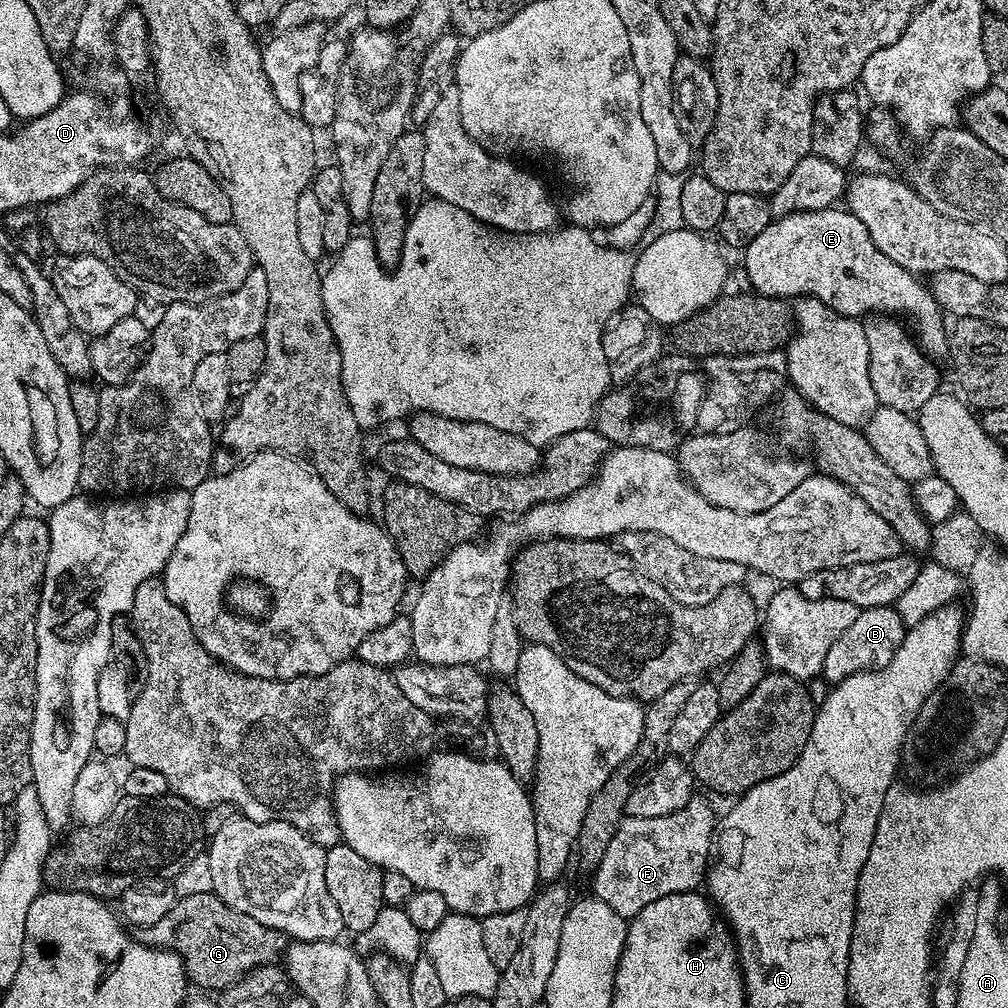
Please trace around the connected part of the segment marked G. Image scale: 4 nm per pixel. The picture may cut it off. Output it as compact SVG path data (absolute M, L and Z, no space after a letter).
M213 891L180 896L174 909L174 920L175 916L176 944L174 944L174 951L180 956L180 961L184 963L184 970L188 973L189 981L195 987L197 984L200 990L228 988L231 984L238 983L247 972L252 972L255 968L262 967L263 964L272 964L275 960L277 963L288 951L290 938L282 930L262 926L262 922L250 918L250 914L242 914L238 910L226 906L226 902L222 902L222 898L218 898Z

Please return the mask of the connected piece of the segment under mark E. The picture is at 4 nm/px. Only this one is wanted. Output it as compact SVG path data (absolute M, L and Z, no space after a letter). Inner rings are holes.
M843 207L776 216L758 238L748 243L742 256L744 272L755 295L773 298L813 296L834 311L853 318L863 317L869 310L876 314L904 312L903 319L916 327L914 340L925 357L948 355L949 329L946 324L944 328L944 309L931 291L916 281L919 279L913 273L898 266L898 262L890 262L890 258L874 246L870 230L858 222L853 212Z

